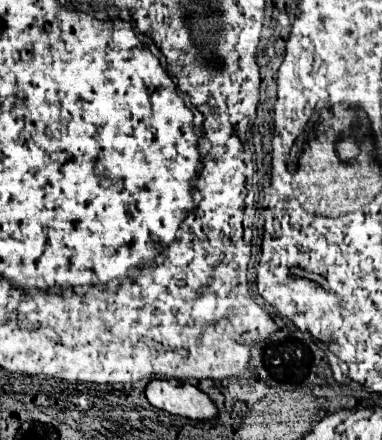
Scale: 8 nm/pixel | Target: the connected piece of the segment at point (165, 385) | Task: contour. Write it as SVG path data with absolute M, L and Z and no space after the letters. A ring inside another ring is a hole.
M152 380L146 386L146 398L152 406L190 420L214 420L216 404L196 386L180 380Z

